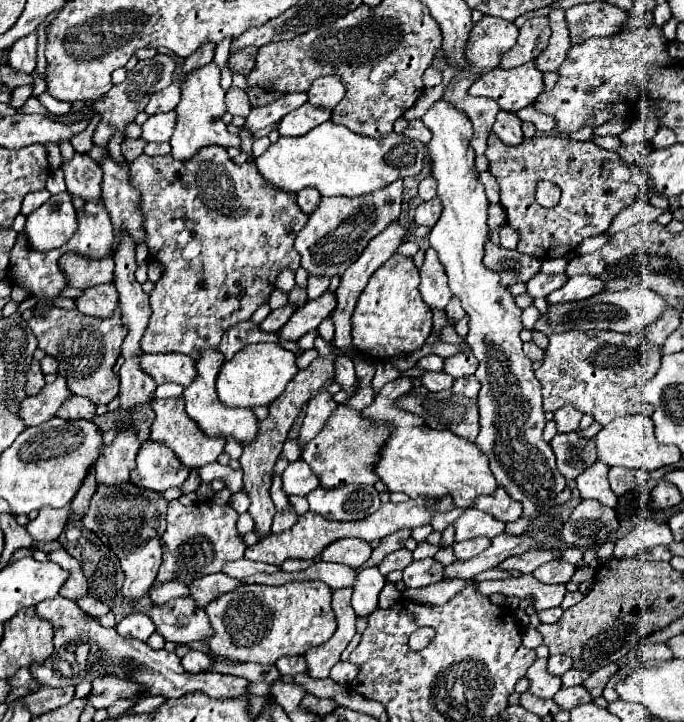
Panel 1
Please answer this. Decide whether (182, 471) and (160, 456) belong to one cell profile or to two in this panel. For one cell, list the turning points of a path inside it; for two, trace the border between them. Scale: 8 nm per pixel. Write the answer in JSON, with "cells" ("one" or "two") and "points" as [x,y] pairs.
{"cells":"one","points":[[182,472],[176,480]]}

